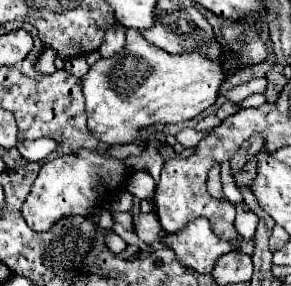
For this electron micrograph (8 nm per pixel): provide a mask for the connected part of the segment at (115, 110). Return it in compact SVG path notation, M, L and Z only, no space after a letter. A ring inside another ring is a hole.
M129 28L127 30L127 46L121 50L121 54L113 58L101 58L97 60L89 72L83 76L83 94L87 100L87 126L93 132L93 136L109 146L113 144L129 144L139 142L139 132L145 126L151 126L155 122L163 124L177 124L195 118L205 108L209 108L215 98L219 84L223 82L225 72L221 64L215 64L205 58L203 52L191 52L191 54L169 54L151 42L147 42L141 36L141 30Z

